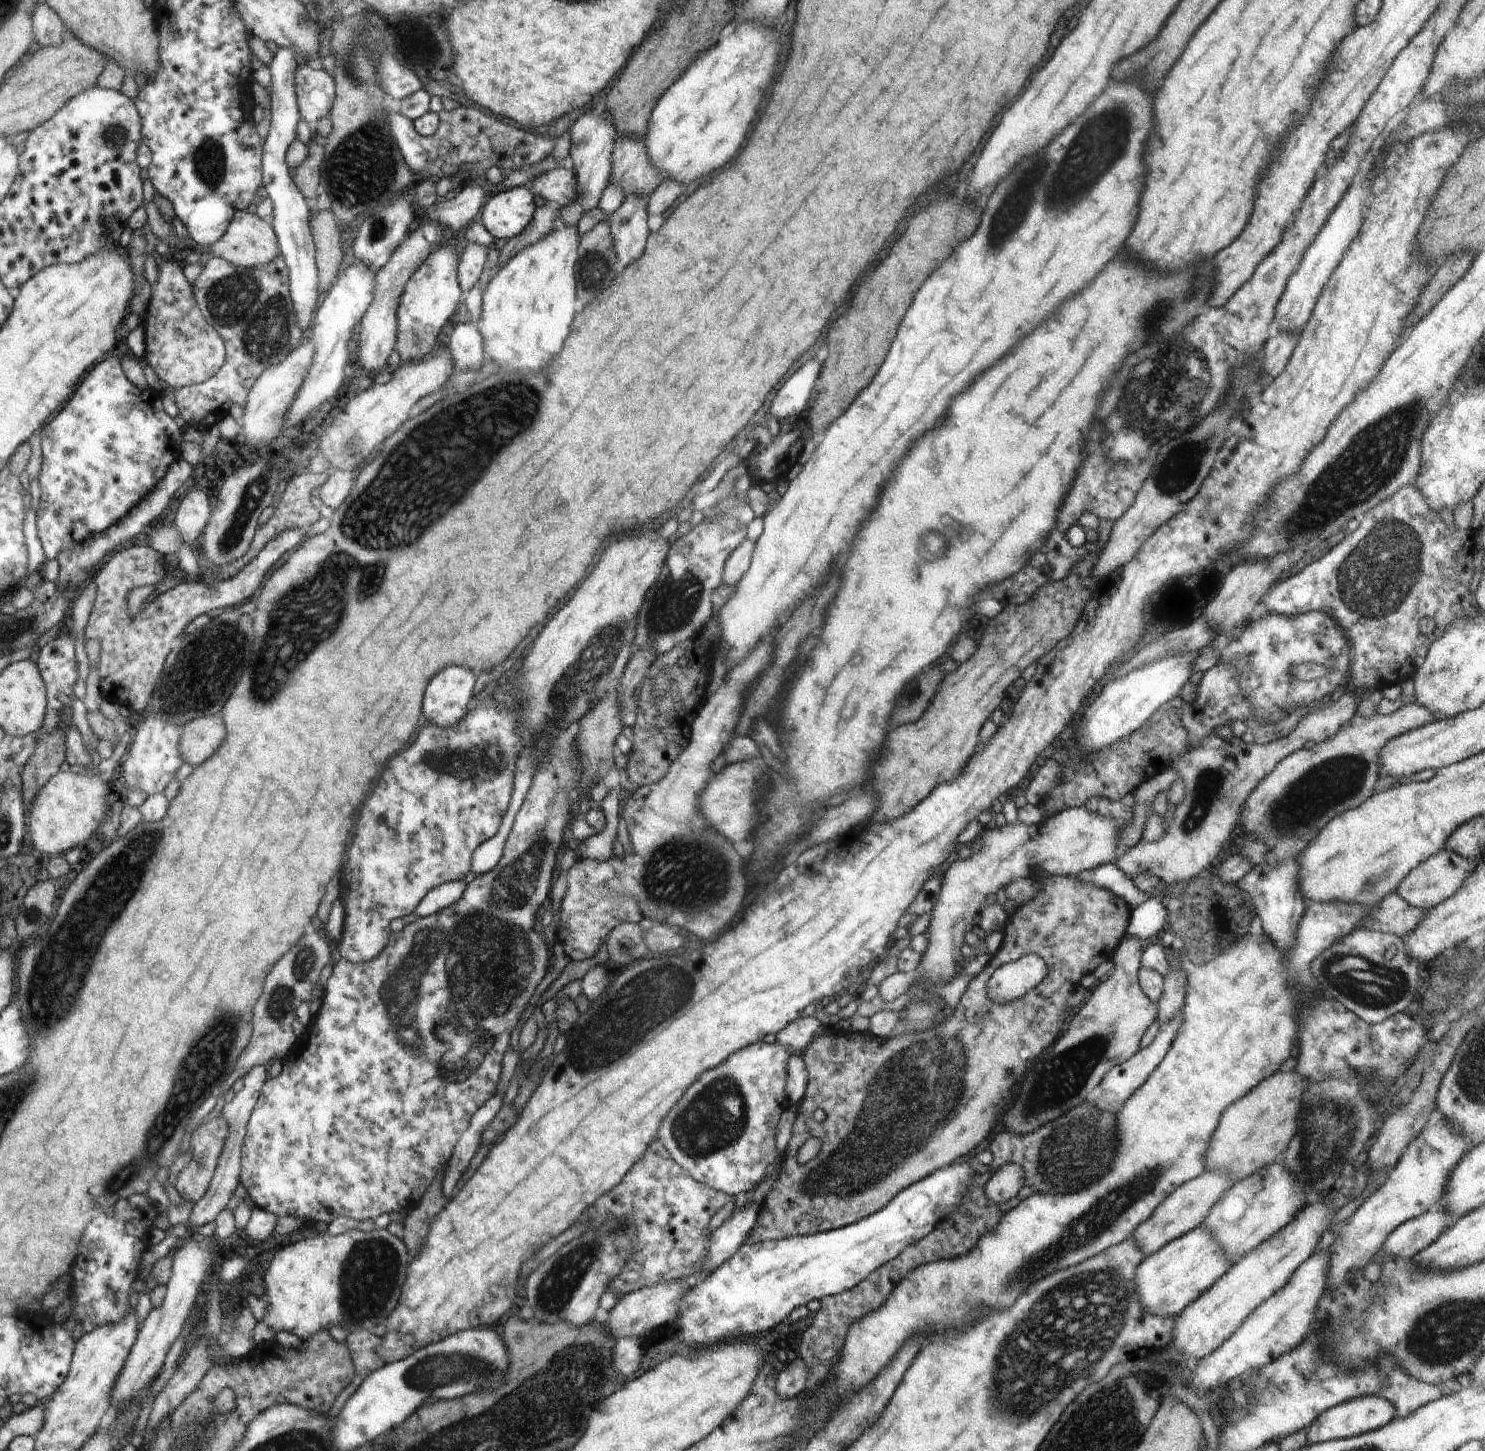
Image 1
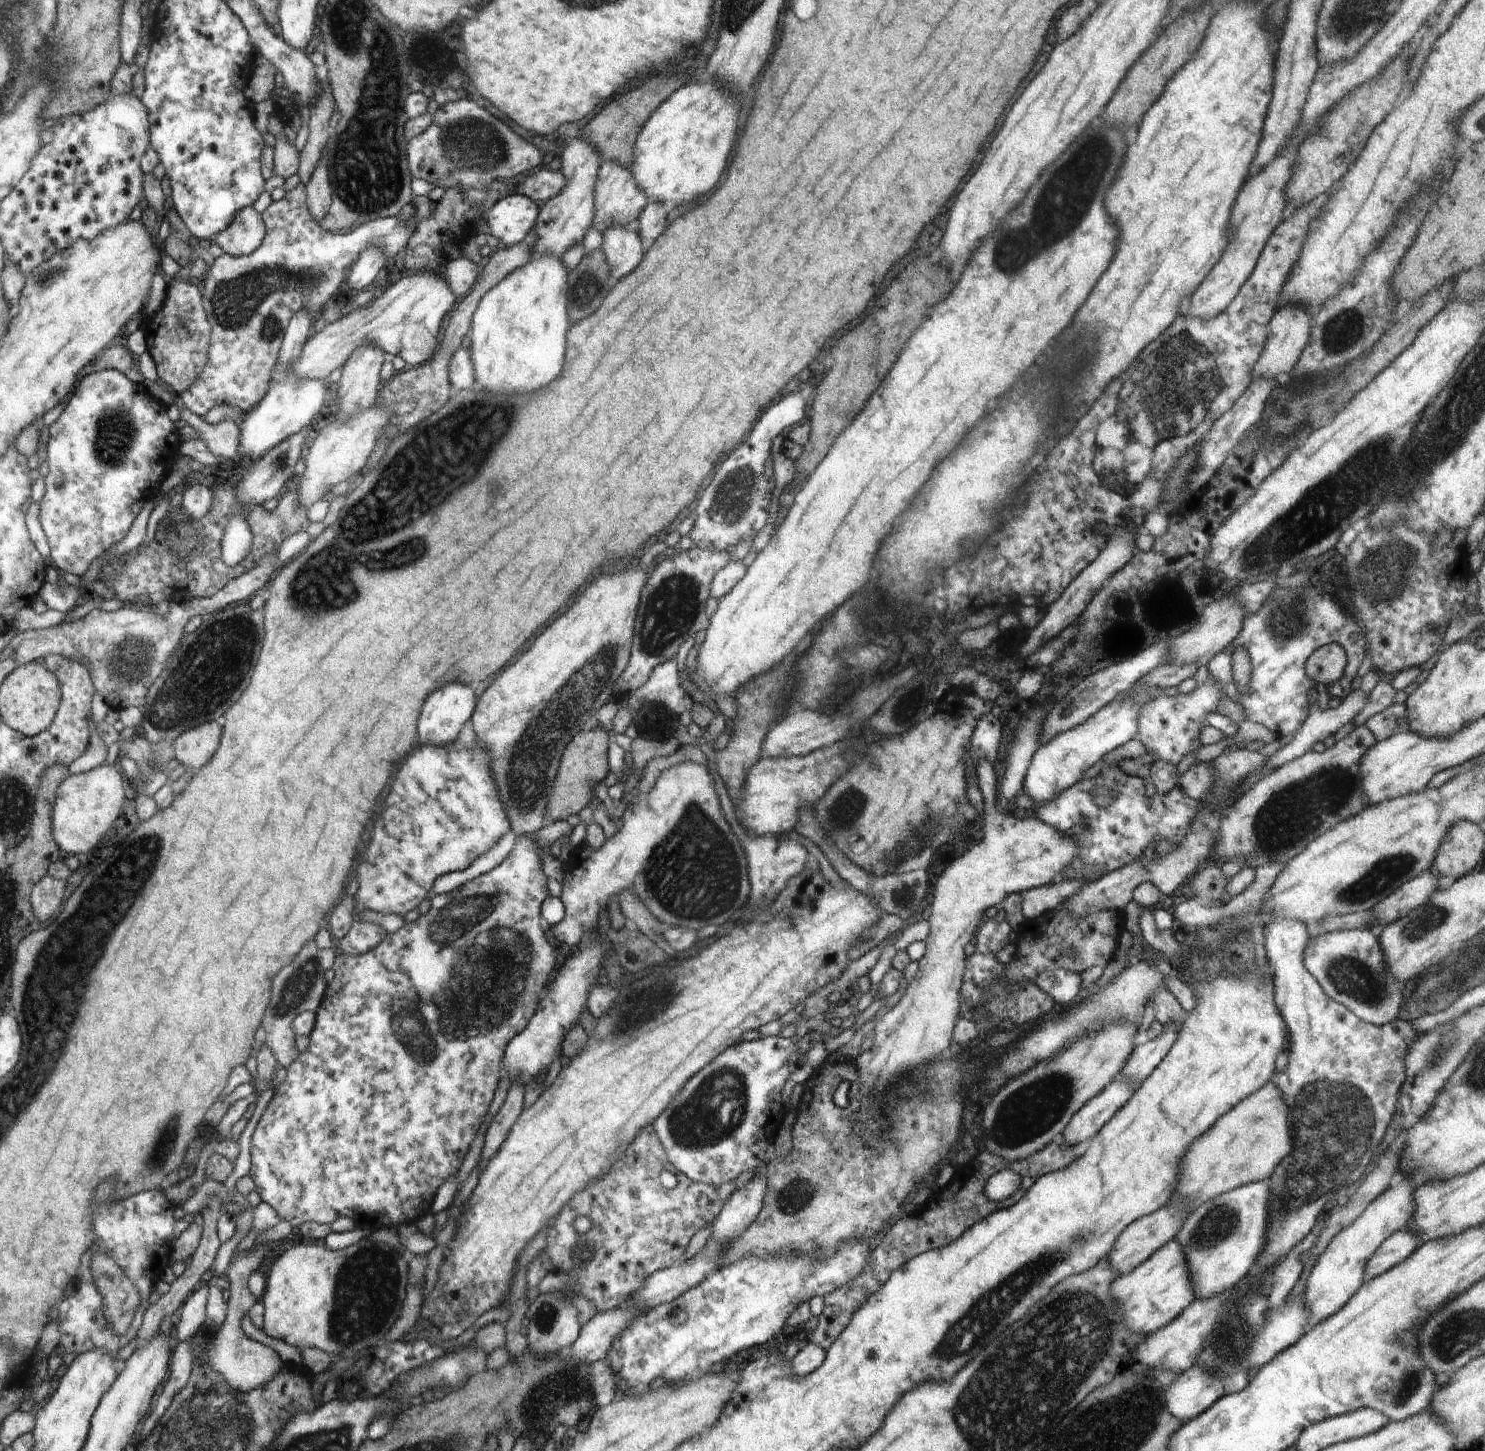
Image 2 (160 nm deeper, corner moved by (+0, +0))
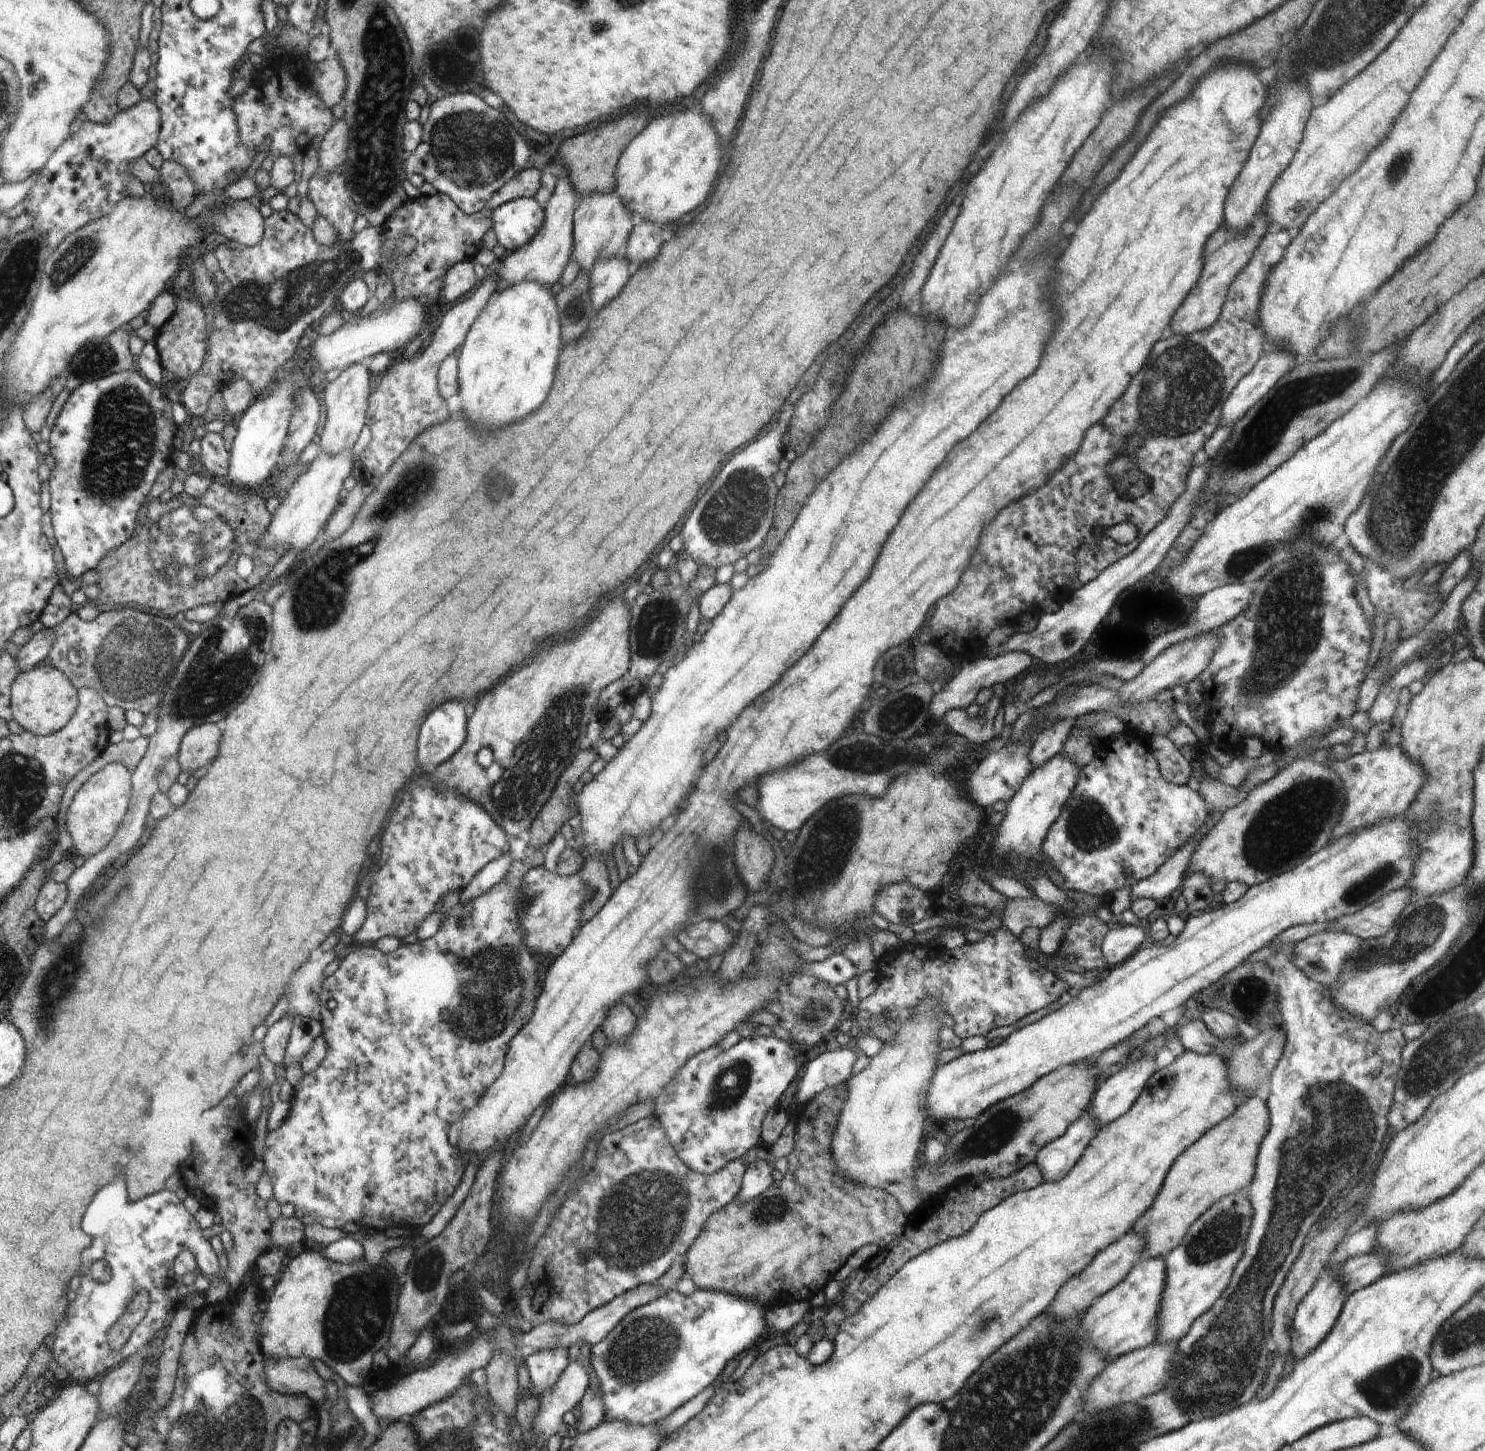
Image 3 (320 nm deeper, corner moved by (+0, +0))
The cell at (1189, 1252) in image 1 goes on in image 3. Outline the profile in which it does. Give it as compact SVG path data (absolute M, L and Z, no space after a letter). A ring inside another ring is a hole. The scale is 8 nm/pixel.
M1140 1256L1120 1284L1105 1292L1095 1300L1094 1305L1085 1310L1077 1336L1085 1346L1101 1350L1112 1360L1154 1343L1157 1333L1157 1314L1165 1282L1164 1259Z

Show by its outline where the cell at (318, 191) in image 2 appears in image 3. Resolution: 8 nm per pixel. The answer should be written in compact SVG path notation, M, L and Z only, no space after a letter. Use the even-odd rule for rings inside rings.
M342 119L334 122L334 126L325 134L318 150L320 174L331 173L334 169L342 167L347 160L349 147L350 127Z

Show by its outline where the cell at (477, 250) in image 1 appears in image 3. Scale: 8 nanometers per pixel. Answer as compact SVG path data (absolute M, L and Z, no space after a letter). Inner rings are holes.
M457 262L448 270L443 298L446 302L456 302L462 296L466 296L479 282L474 273L474 262Z

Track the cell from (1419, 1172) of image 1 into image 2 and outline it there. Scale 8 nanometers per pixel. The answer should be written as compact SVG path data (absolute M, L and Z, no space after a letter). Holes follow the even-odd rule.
M1405 1178L1397 1187L1390 1188L1375 1198L1366 1210L1346 1228L1343 1228L1317 1258L1312 1266L1306 1289L1302 1294L1303 1304L1309 1316L1309 1326L1330 1318L1338 1312L1352 1295L1366 1282L1365 1266L1386 1238L1395 1232L1406 1230L1415 1210L1413 1192L1417 1183Z

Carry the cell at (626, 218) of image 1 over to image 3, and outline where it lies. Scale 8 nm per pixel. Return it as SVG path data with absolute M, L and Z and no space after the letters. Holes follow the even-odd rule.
M625 257L598 259L589 270L590 298L596 308L614 300L628 280L628 262Z

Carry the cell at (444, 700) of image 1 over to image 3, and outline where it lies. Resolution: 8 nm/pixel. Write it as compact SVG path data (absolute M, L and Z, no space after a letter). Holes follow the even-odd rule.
M446 702L426 718L426 726L422 726L422 738L418 738L418 762L422 762L420 774L430 774L437 766L445 763L454 753L465 744L466 740L466 714L464 706L456 702Z

